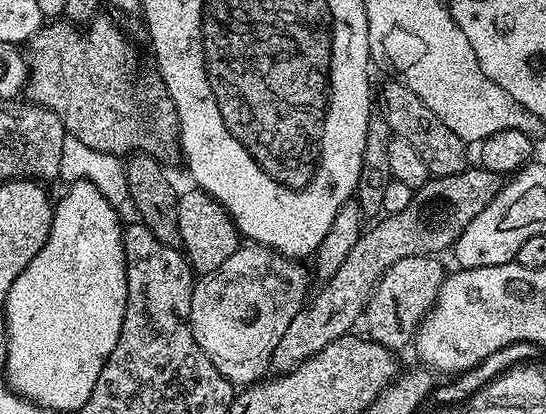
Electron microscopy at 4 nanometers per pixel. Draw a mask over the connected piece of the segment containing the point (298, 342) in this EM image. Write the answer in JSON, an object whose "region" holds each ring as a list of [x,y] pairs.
{"region":[[[469,165],[462,173],[437,175],[415,188],[406,209],[381,218],[376,221],[381,223],[373,227],[371,224],[361,235],[358,245],[346,253],[346,261],[338,265],[338,273],[327,279],[321,286],[324,288],[305,302],[294,321],[290,321],[286,333],[282,333],[282,341],[278,341],[278,346],[274,348],[271,370],[276,373],[292,371],[302,361],[326,349],[330,341],[338,341],[338,337],[349,334],[355,328],[352,326],[361,322],[368,298],[387,267],[402,261],[402,257],[436,257],[441,254],[439,251],[447,247],[449,250],[466,225],[470,225],[470,221],[474,221],[474,217],[478,217],[478,213],[482,213],[494,197],[498,197],[504,184],[505,180],[498,173],[479,165]]]}

